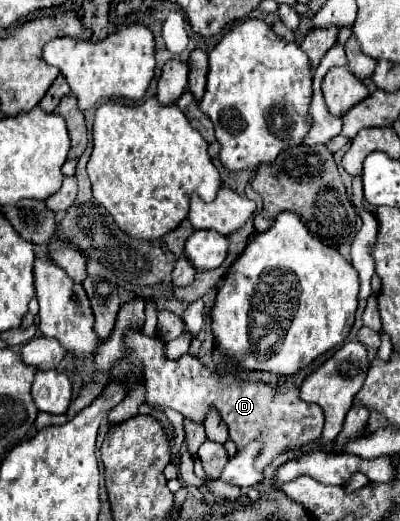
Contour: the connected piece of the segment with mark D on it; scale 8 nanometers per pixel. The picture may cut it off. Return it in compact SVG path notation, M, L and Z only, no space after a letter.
M130 330L124 340L132 348L130 356L126 356L126 358L142 370L142 376L144 376L144 382L146 382L146 402L148 404L160 404L160 406L174 408L180 414L186 414L188 418L198 420L198 422L204 420L204 414L206 414L208 406L216 406L220 410L220 414L222 414L222 420L226 422L226 426L230 430L230 440L236 444L238 450L244 448L252 440L262 440L262 452L258 456L258 468L262 468L262 470L282 450L286 450L286 448L300 448L300 446L308 444L310 440L320 438L320 434L322 434L324 428L324 412L322 412L322 408L318 408L318 404L304 402L298 396L298 388L294 388L294 386L286 386L280 392L278 388L272 388L268 384L252 384L252 382L240 384L240 382L236 382L236 378L232 374L222 376L222 374L210 372L196 356L190 356L190 354L184 354L178 360L166 360L164 358L164 342L160 338L144 336L142 332Z

